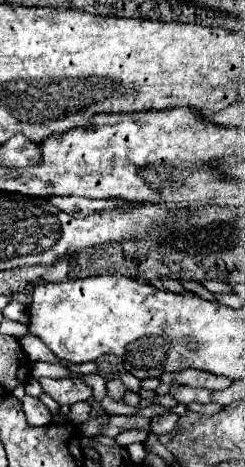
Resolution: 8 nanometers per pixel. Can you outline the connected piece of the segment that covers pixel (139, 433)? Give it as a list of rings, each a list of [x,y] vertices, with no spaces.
[[[125,429],[115,437],[115,441],[121,447],[127,447],[131,443],[143,443],[147,439],[147,435],[149,435],[149,431],[145,431],[145,429]]]

